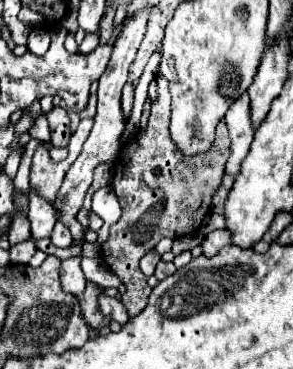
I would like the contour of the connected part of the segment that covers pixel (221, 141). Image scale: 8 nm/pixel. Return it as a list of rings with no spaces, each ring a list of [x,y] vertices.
[[[158,75],[158,97],[152,101],[152,113],[148,125],[138,131],[132,145],[124,145],[114,159],[112,189],[122,205],[122,217],[110,227],[110,239],[102,245],[100,257],[114,271],[126,287],[122,303],[128,317],[136,317],[148,303],[150,285],[140,271],[138,261],[164,237],[178,239],[194,235],[204,217],[210,213],[210,203],[218,187],[222,185],[224,165],[230,155],[230,135],[226,121],[216,127],[216,139],[212,147],[194,157],[184,157],[170,137],[170,95],[166,77]]]

